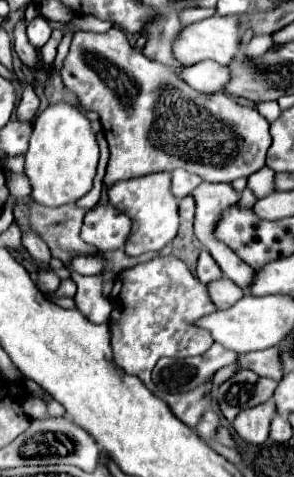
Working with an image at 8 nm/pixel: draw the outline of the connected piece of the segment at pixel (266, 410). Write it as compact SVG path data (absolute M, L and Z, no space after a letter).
M269 399L259 407L241 411L233 421L233 429L243 441L251 445L261 445L269 437L269 423L273 415L275 415L275 403Z

